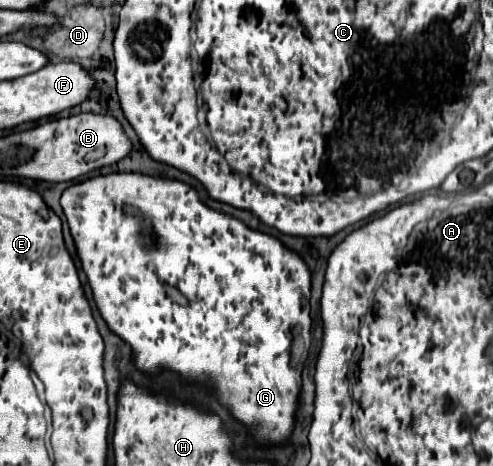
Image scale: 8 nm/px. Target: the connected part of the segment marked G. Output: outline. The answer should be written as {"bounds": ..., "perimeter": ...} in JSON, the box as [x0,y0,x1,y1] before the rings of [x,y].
{"bounds":[61,173,311,447],"perimeter":[[[143,173],[99,175],[65,189],[65,193],[61,195],[61,207],[65,211],[71,237],[75,241],[79,261],[93,289],[95,305],[101,317],[105,319],[105,323],[109,325],[109,329],[131,347],[131,359],[135,367],[145,375],[159,375],[161,371],[173,371],[187,383],[199,383],[207,387],[229,411],[229,415],[237,423],[247,427],[247,433],[255,439],[259,447],[275,447],[287,443],[297,421],[297,399],[303,385],[303,365],[309,357],[309,347],[311,347],[311,315],[309,315],[311,271],[307,269],[303,259],[295,251],[289,251],[273,235],[249,229],[243,221],[213,211],[209,205],[201,201],[199,193],[191,185],[177,179],[151,177]]]}

